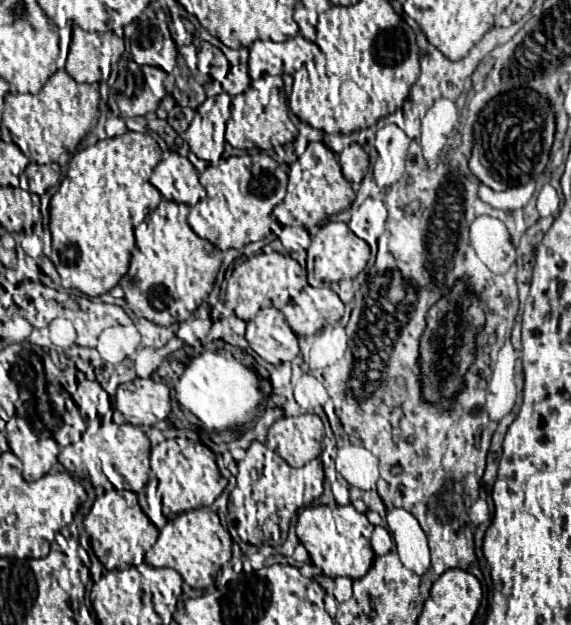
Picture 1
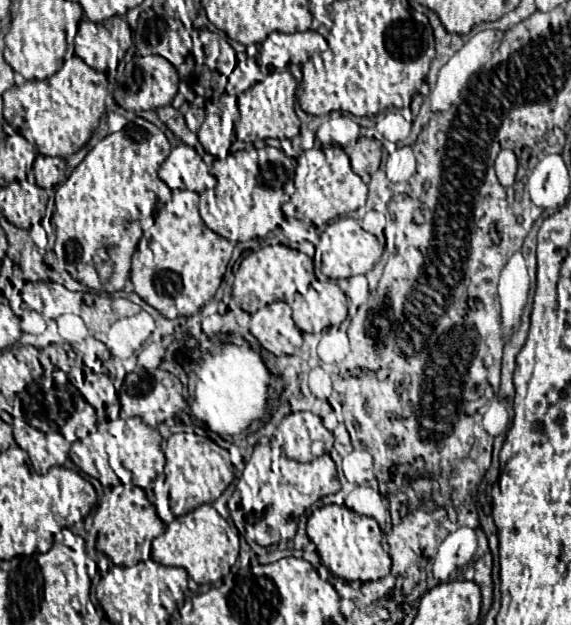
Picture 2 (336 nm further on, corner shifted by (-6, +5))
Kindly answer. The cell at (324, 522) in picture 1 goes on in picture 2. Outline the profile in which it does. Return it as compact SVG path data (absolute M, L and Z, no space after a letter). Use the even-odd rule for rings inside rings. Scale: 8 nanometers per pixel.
M329 504L311 512L307 520L307 536L317 546L321 562L331 570L333 576L343 580L371 582L385 578L391 570L391 558L381 548L381 528L369 516L359 516L353 510L337 504Z

